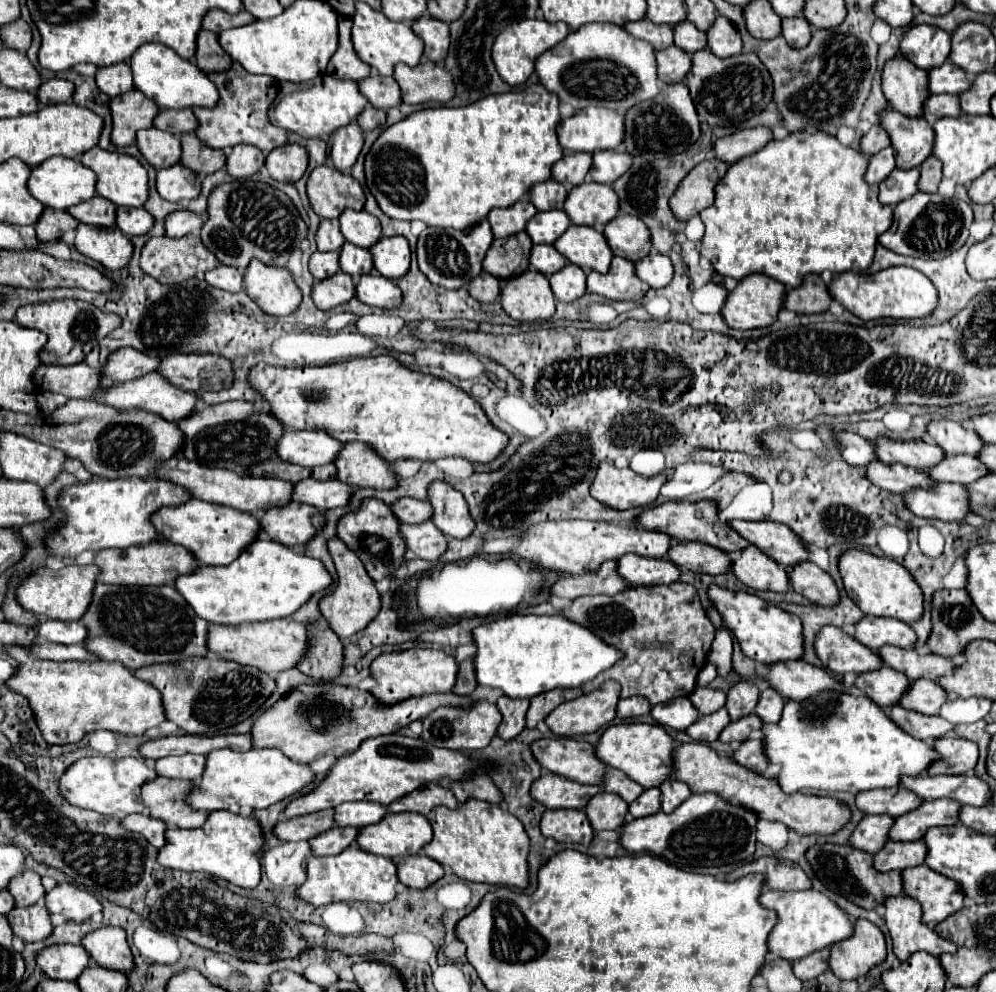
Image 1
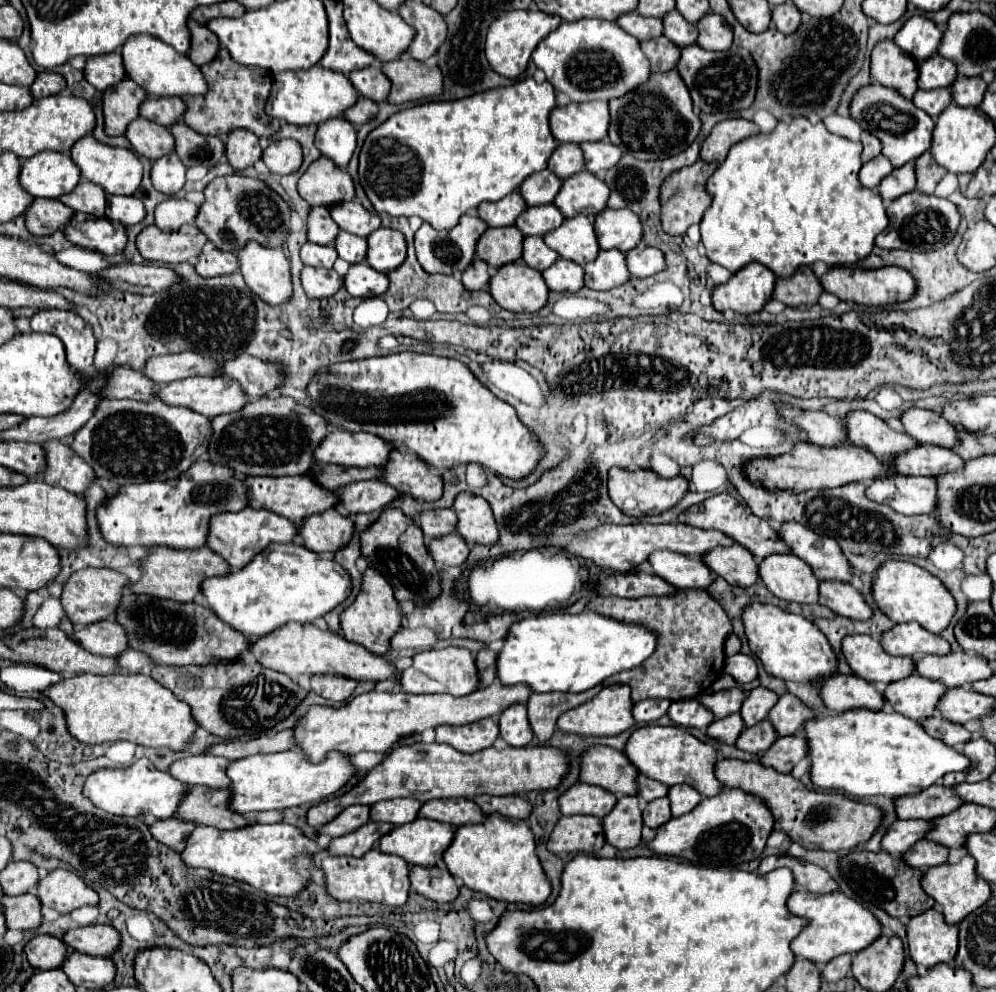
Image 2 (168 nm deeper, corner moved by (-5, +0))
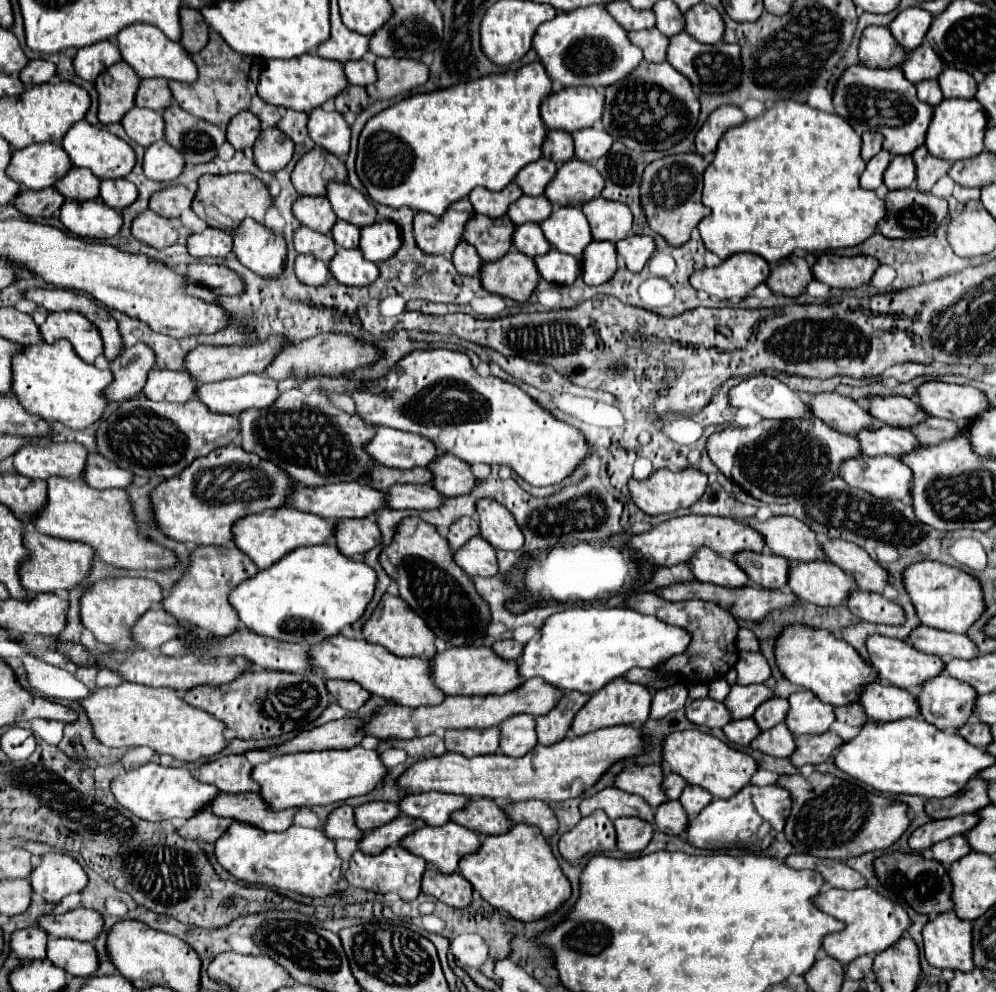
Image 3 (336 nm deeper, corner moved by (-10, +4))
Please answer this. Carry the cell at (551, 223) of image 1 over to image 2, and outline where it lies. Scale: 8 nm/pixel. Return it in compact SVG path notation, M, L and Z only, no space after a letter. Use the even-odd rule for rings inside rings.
M539 205L539 207L529 207L515 223L523 235L547 235L555 231L561 223L565 221L563 213L555 205Z

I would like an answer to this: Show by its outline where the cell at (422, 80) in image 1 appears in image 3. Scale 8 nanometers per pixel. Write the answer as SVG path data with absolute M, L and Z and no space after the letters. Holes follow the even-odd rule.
M378 57L374 65L378 79L368 87L368 95L372 99L392 99L428 81L428 67L414 59Z

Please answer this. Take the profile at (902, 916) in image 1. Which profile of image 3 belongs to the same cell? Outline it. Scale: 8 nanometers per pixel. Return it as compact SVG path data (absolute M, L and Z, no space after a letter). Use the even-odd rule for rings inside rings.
M954 911L944 913L932 921L922 931L924 937L924 955L926 961L932 967L938 969L952 969L952 971L972 971L974 961L972 961L972 923L960 919Z

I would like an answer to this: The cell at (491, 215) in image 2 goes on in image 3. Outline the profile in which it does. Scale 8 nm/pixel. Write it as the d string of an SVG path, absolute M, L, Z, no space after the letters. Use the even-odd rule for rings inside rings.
M508 183L508 187L504 187L502 191L488 191L484 187L476 187L468 195L468 199L470 199L476 213L496 219L496 217L506 215L508 205L512 201L516 201L520 195L522 195L520 187L516 183Z

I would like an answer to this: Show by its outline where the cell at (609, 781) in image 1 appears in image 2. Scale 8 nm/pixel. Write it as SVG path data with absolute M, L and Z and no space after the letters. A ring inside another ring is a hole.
M643 773L637 775L637 787L639 787L639 797L643 797L645 801L653 801L653 799L659 799L659 797L665 797L669 787L659 783L659 781L653 781L649 777L645 777Z

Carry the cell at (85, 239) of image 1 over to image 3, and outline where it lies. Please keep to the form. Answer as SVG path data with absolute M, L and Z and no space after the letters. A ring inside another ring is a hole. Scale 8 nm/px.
M100 197L88 201L66 201L60 207L62 225L84 239L108 239L122 227L120 211L108 207Z

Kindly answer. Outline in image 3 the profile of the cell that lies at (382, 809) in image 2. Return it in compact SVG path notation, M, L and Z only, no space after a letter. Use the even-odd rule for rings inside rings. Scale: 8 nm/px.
M416 793L408 795L400 801L400 811L424 819L428 825L444 825L450 821L450 815L464 809L468 805L468 797L464 795L448 795L448 793Z

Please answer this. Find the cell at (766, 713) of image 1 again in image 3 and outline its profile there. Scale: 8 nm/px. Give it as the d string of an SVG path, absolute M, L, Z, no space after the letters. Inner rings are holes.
M812 691L792 693L788 701L790 711L786 717L786 725L796 737L826 733L834 723L834 707L816 699Z

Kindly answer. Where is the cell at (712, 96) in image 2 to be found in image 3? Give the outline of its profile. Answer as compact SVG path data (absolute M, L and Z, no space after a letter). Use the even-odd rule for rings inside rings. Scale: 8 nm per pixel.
M682 31L670 37L666 61L684 77L688 77L698 91L704 93L726 93L740 83L740 47L736 45L728 45L722 41L716 45L704 45L692 39L686 31Z

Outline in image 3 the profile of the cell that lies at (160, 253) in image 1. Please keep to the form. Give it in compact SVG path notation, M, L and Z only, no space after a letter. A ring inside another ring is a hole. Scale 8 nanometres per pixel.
M150 209L142 211L132 221L132 235L138 241L142 241L146 245L152 245L156 249L168 247L168 245L176 243L180 237L186 239L190 233L192 233L192 229L182 225L180 219L162 217L162 215L156 215Z

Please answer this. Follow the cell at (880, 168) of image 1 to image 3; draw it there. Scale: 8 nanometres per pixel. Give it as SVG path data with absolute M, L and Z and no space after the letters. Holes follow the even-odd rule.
M882 149L876 157L872 157L868 161L868 165L860 177L860 185L864 189L878 189L882 185L882 175L884 175L886 167L890 165L890 161L892 161L892 155L886 149Z

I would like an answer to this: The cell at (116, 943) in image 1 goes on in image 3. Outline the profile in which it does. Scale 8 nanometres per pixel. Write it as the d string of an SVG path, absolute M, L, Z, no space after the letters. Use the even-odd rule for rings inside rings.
M78 907L64 915L40 915L36 919L38 927L42 927L50 937L68 937L78 941L92 941L102 929L102 915L94 909Z

